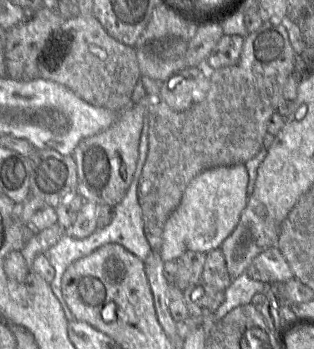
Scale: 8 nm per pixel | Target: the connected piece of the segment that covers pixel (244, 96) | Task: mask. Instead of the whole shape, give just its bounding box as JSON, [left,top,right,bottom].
[137,21,295,253]

